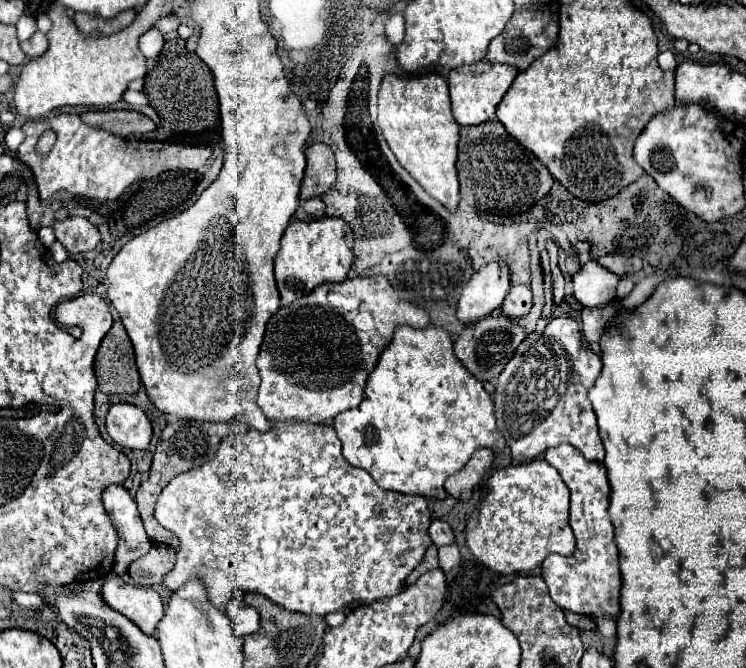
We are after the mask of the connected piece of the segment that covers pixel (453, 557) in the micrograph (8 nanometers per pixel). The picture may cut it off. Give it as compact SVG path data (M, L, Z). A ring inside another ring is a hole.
M452 544L452 546L438 548L438 558L440 558L440 570L444 570L444 572L452 570L452 568L460 562L458 546L456 546L456 544Z

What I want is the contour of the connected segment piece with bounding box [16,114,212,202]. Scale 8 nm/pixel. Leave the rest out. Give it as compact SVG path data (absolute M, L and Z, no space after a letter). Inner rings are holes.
M58 114L38 122L26 122L22 126L26 140L18 146L18 158L32 170L40 198L48 200L58 190L72 192L82 198L94 198L100 202L116 200L130 184L136 180L154 178L166 170L202 170L212 156L208 146L184 146L170 142L142 142L142 140L126 140L114 136L100 128L86 126L76 114ZM52 128L58 134L58 140L48 156L40 156L34 152L34 144L44 130Z

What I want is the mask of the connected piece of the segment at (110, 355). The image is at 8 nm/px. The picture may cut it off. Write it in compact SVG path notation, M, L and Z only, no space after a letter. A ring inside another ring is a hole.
M114 324L104 336L96 352L94 372L98 378L98 390L108 396L132 396L140 390L140 376L134 364L134 350L122 324Z

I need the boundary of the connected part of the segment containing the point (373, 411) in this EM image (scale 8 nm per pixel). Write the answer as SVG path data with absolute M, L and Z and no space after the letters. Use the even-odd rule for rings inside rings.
M398 326L392 342L384 348L384 352L380 354L380 358L378 358L378 362L376 362L376 366L374 366L374 370L372 370L372 374L368 378L368 384L366 384L366 390L364 390L364 400L360 402L360 406L356 410L348 410L340 418L334 418L334 430L336 430L336 434L338 434L340 442L342 442L342 454L344 454L344 458L352 466L364 468L376 480L378 486L382 486L384 490L400 492L400 494L412 494L412 496L420 494L424 498L434 498L434 500L444 500L444 480L448 476L460 472L462 466L466 466L466 462L470 460L470 456L478 448L488 448L494 454L498 454L506 446L506 440L502 438L502 434L496 428L494 402L492 402L490 394L484 390L484 386L482 386L480 380L476 380L472 374L468 374L468 368L454 354L450 334L444 328L438 328L438 326L426 326L426 328L420 328L420 330L416 330L412 326Z

